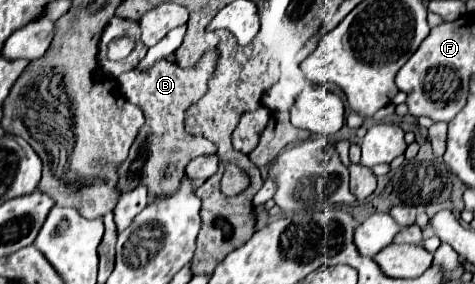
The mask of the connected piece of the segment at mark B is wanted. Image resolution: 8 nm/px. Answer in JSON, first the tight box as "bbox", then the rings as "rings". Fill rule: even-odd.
{"bbox":[99,17,219,199],"rings":[[[113,17],[109,21],[109,25],[105,27],[101,43],[99,43],[99,65],[105,71],[105,75],[117,77],[121,95],[129,103],[139,105],[147,119],[129,151],[129,157],[119,165],[117,191],[119,193],[133,191],[133,187],[145,185],[149,189],[149,197],[157,199],[159,195],[171,195],[171,191],[179,189],[181,175],[191,159],[195,159],[199,155],[215,153],[215,145],[209,143],[205,137],[195,137],[185,131],[183,113],[187,111],[187,107],[195,105],[207,93],[207,83],[209,83],[211,75],[215,75],[219,53],[217,53],[217,49],[209,49],[199,59],[199,63],[195,63],[193,67],[187,67],[187,69],[163,59],[163,61],[157,61],[147,73],[137,73],[137,71],[125,73],[127,69],[135,67],[145,57],[145,53],[147,53],[147,47],[141,43],[139,25],[131,23],[127,19],[121,19],[121,17]],[[117,37],[131,37],[135,41],[135,49],[121,61],[109,61],[107,45],[111,39],[117,39]]]}

